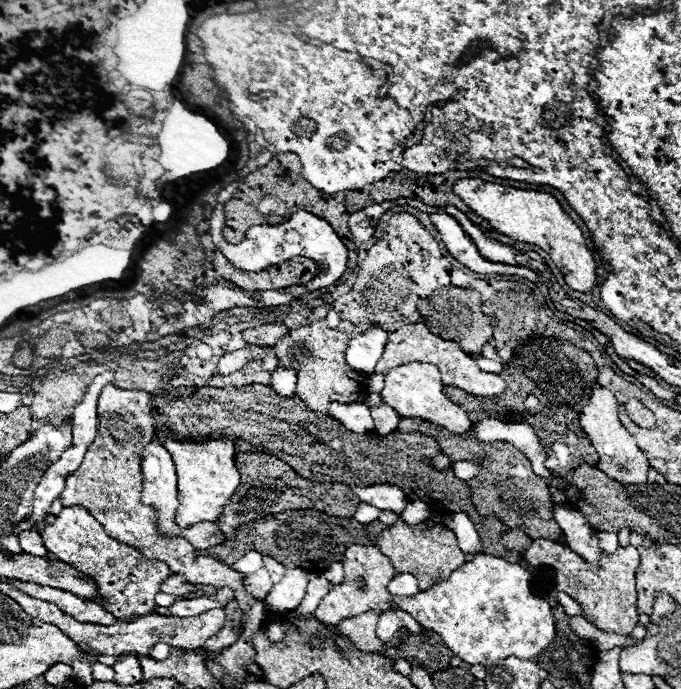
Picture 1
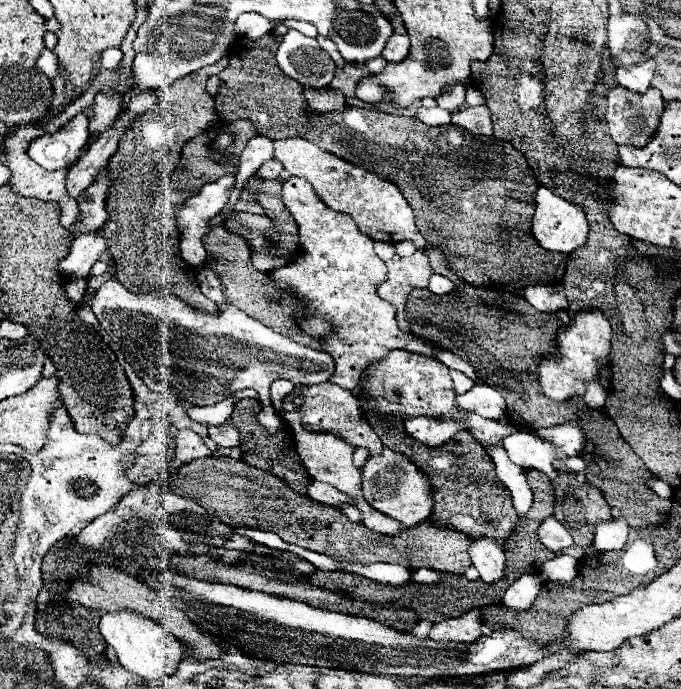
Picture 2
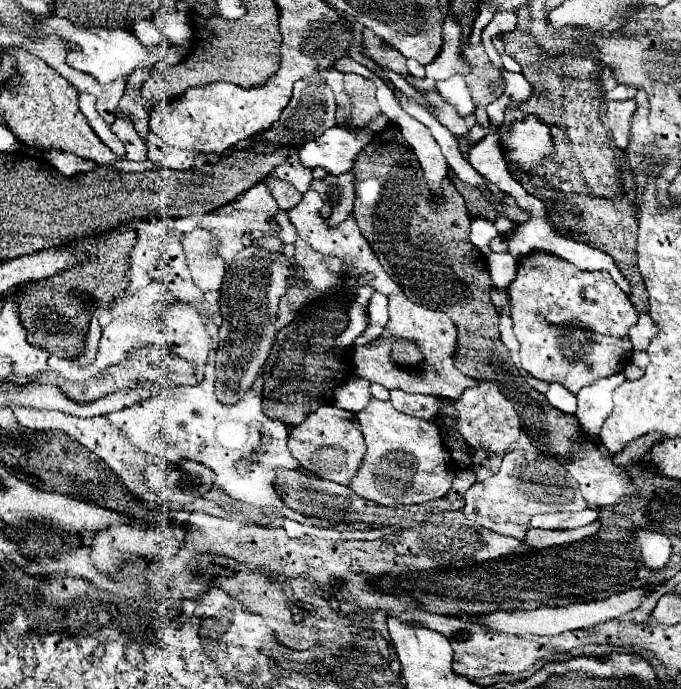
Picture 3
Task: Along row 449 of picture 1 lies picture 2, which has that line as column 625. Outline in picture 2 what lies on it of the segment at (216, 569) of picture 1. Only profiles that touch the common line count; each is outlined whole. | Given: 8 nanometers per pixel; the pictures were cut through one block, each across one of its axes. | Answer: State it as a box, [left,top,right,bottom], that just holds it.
[606,86,664,148]

